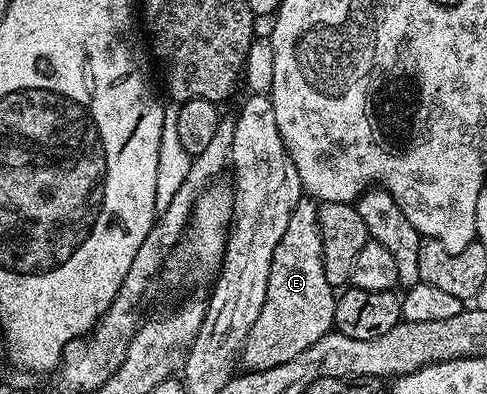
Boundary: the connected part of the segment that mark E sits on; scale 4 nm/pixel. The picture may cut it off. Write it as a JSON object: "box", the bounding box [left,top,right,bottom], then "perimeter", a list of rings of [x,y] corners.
{"box":[240,198,338,371],"perimeter":[[[312,198],[300,199],[291,213],[291,221],[287,221],[283,238],[279,240],[279,245],[275,245],[275,257],[271,257],[271,277],[267,277],[266,300],[259,317],[247,333],[240,353],[240,362],[248,371],[266,371],[275,365],[291,361],[292,357],[299,357],[303,349],[311,349],[319,337],[334,330],[333,318],[338,296],[335,288],[327,281],[327,273],[323,269],[323,241],[319,233],[317,208],[318,204]]]}

